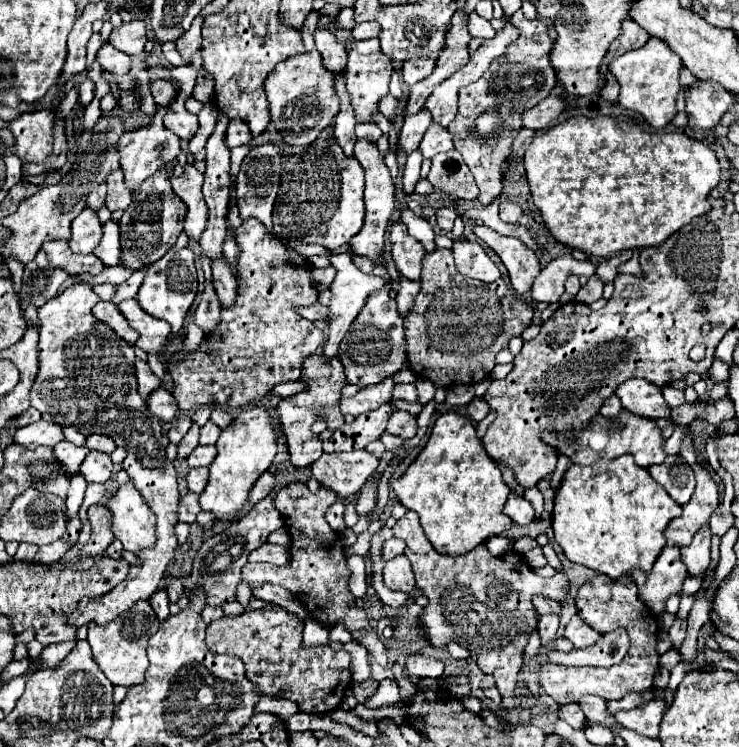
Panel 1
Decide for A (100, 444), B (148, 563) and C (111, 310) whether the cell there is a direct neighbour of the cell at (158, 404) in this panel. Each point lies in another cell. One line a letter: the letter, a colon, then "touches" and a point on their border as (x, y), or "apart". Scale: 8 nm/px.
A: apart
B: touches (151, 412)
C: apart

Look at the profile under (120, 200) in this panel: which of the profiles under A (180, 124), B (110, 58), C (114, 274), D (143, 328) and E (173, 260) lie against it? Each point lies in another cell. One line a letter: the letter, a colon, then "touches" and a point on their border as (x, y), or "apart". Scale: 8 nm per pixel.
A: apart
B: apart
C: apart
D: apart
E: apart

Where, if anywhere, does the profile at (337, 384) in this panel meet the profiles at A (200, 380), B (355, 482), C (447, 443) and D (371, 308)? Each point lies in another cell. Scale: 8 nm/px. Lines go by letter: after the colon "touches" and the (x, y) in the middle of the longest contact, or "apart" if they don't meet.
A: touches (303, 360)
B: touches (316, 459)
C: apart
D: touches (343, 369)

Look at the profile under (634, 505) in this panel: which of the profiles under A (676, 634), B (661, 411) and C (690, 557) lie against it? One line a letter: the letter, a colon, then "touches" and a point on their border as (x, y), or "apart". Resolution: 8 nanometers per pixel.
A: apart
B: apart
C: apart

